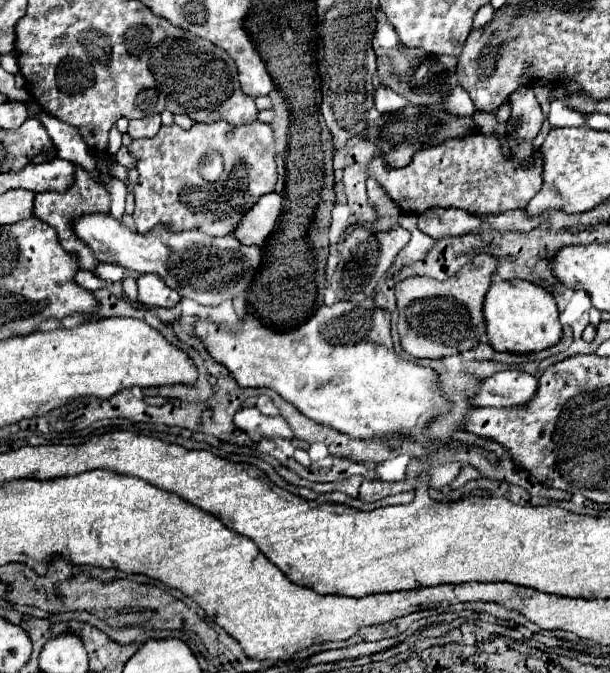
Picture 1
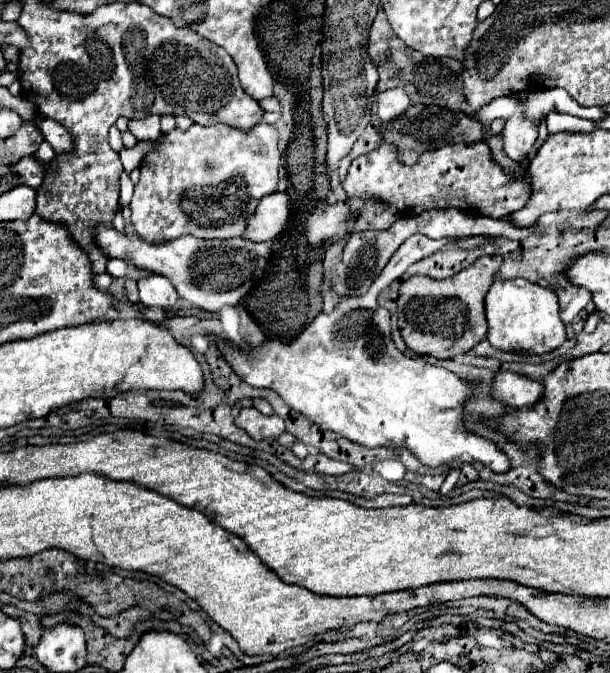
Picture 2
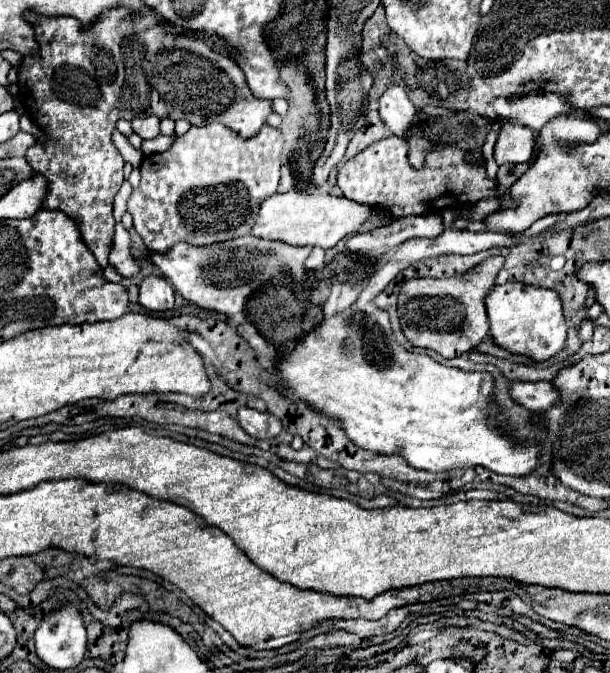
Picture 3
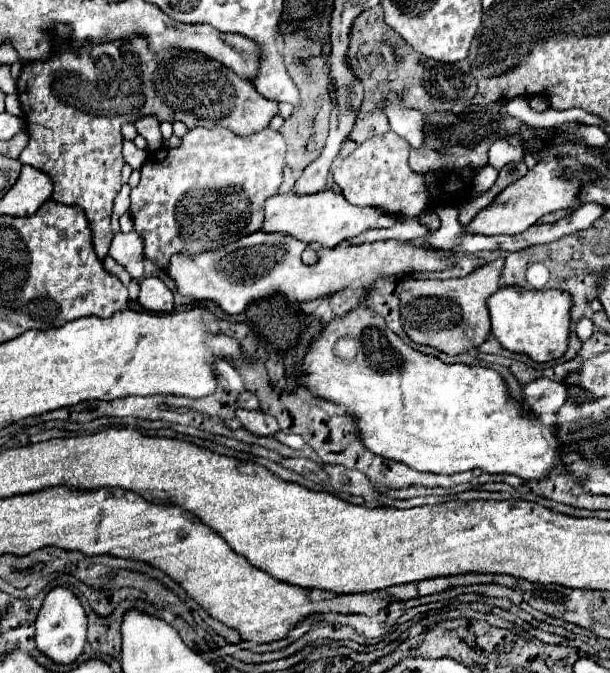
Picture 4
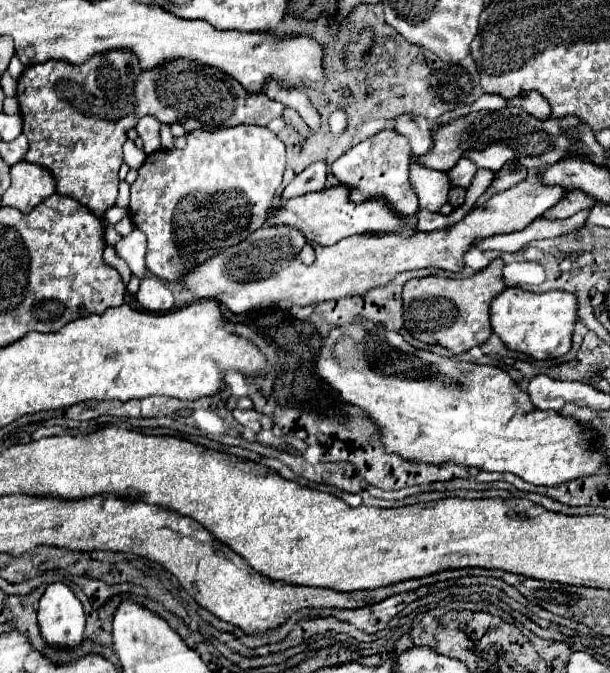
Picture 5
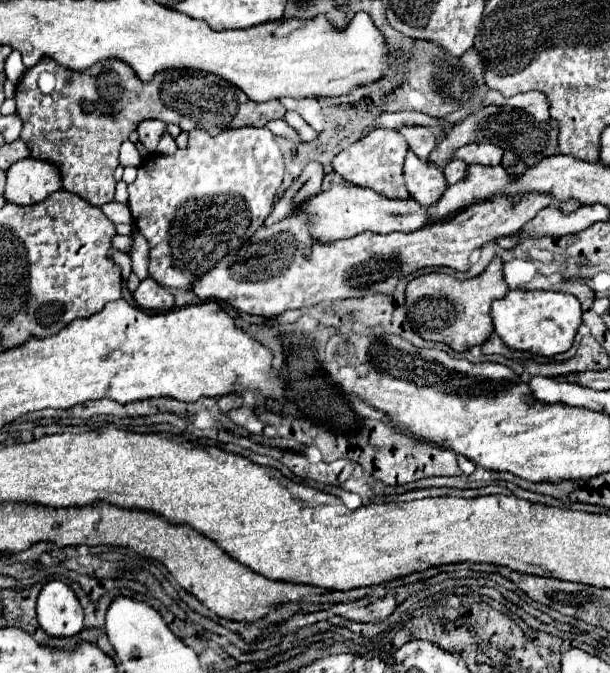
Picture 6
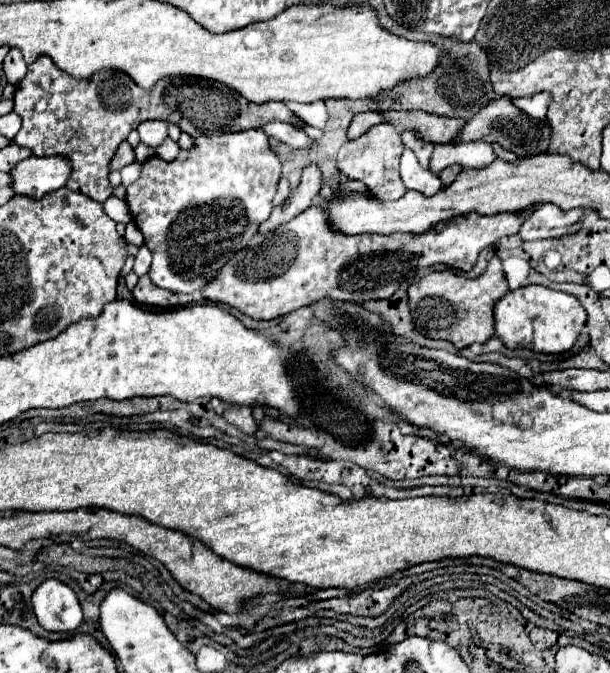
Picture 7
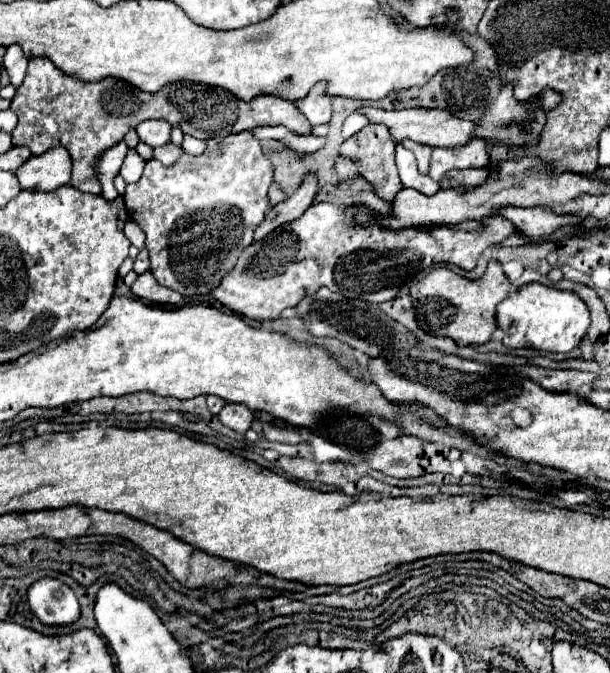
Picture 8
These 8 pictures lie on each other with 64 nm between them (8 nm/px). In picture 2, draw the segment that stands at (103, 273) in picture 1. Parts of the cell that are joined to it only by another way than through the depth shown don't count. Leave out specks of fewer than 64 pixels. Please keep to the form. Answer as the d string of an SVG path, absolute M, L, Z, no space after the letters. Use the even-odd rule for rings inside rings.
M108 260L106 264L106 272L112 276L112 278L122 278L126 276L126 268L128 264L124 260Z

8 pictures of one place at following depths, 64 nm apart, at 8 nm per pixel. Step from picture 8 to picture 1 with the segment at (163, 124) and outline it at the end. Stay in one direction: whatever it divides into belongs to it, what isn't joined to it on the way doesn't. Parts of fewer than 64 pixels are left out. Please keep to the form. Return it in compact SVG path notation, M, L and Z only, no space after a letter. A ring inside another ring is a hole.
M148 116L148 118L142 118L142 120L130 120L128 134L132 138L152 138L160 130L160 126L162 126L160 116Z

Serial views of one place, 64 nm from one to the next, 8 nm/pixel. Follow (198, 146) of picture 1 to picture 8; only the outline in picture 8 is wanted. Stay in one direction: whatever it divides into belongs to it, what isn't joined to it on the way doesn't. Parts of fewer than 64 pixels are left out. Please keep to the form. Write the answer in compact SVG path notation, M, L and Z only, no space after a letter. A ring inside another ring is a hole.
M252 132L228 134L224 138L206 140L206 150L198 156L182 154L174 164L164 166L158 160L146 162L144 174L136 184L128 184L124 204L134 220L146 234L146 248L150 252L150 272L158 284L180 292L182 296L206 296L220 284L228 268L236 264L236 256L254 240L256 226L266 218L268 188L272 184L274 166L262 152L260 140Z

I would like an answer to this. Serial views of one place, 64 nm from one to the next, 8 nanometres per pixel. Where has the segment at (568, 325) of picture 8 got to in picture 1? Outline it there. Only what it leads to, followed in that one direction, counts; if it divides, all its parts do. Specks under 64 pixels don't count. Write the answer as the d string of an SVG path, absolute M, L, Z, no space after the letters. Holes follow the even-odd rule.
M502 280L494 282L484 300L484 322L488 342L498 352L530 354L546 350L560 342L562 324L558 320L556 300L548 290L540 290L526 280Z

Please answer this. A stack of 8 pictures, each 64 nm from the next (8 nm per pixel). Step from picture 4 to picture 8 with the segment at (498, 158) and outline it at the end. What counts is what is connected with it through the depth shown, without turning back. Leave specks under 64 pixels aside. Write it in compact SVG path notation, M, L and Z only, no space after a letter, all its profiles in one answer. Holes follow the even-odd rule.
M470 140L456 148L434 148L428 176L440 180L452 168L488 168L490 154L484 140Z

